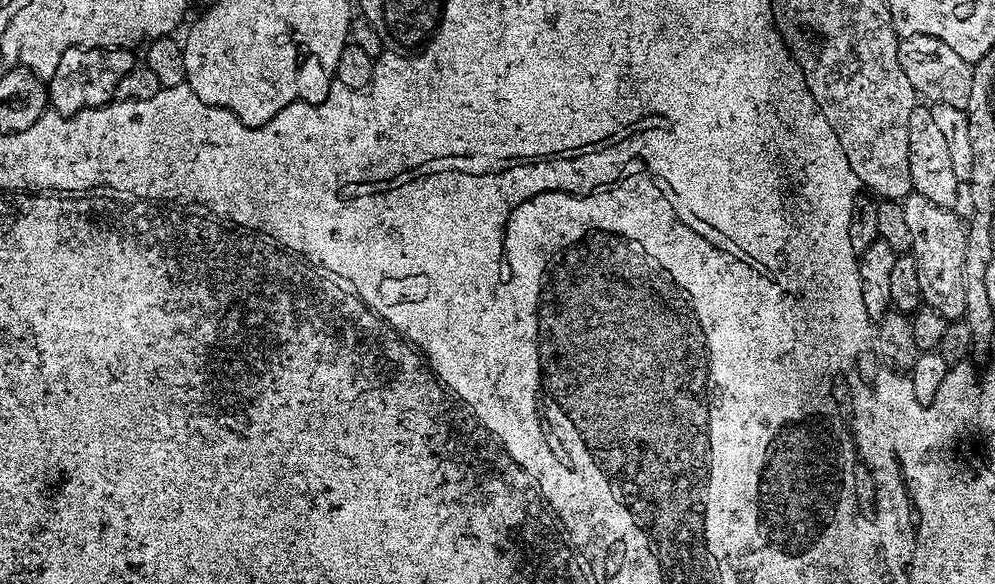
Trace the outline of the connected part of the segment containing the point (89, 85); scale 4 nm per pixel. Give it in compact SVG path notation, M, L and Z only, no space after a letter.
M67 48L62 58L58 58L58 66L51 69L46 80L51 111L58 112L61 116L72 116L84 108L101 108L102 105L109 103L115 97L118 82L122 82L122 77L137 67L137 57L135 60L130 53L128 48Z

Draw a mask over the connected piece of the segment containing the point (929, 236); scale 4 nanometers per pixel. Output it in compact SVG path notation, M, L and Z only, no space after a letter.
M913 191L902 201L906 210L906 223L914 234L911 255L918 262L918 283L922 285L922 298L927 307L938 310L950 322L961 319L966 310L966 231L965 221L953 209L943 208L930 198Z

